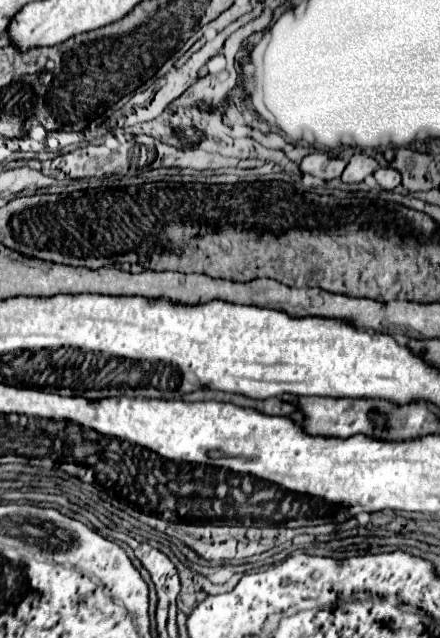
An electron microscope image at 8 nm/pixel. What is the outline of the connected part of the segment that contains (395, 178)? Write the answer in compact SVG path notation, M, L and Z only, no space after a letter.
M378 168L374 172L374 178L384 190L394 190L400 184L400 174L394 168Z

